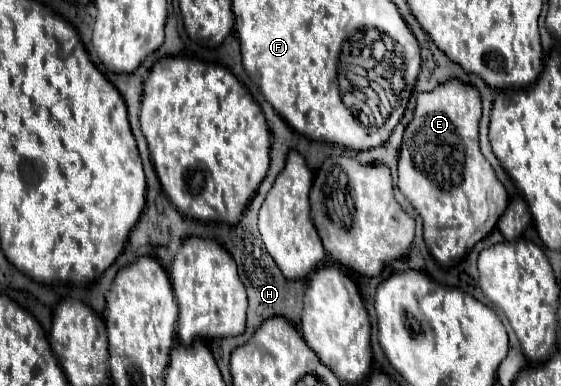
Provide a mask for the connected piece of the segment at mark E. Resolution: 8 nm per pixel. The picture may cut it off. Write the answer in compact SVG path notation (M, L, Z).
M449 80L449 84L441 84L441 88L417 94L417 108L413 120L405 128L399 150L397 186L411 202L415 212L423 218L425 244L443 268L459 264L465 254L495 228L497 220L507 208L507 192L479 150L479 118L481 96L477 88L459 80Z

